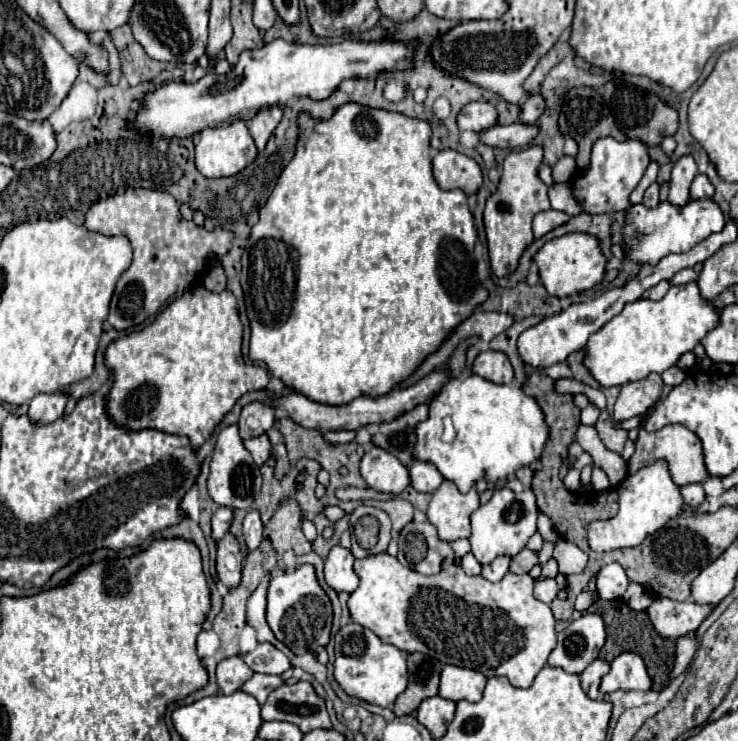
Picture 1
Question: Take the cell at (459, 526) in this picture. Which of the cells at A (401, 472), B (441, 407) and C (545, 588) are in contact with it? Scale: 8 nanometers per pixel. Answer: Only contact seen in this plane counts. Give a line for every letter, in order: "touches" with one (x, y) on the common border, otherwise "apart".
A: apart
B: touches (457, 487)
C: apart

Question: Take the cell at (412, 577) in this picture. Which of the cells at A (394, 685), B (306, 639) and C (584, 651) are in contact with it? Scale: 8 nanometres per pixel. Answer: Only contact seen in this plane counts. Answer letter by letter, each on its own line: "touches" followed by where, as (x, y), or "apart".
A: touches (378, 636)
B: apart
C: touches (552, 648)

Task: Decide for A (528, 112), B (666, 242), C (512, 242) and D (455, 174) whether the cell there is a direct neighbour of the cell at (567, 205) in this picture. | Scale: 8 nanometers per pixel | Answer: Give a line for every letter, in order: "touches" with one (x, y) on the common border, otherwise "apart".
A: apart
B: apart
C: touches (548, 198)
D: apart

